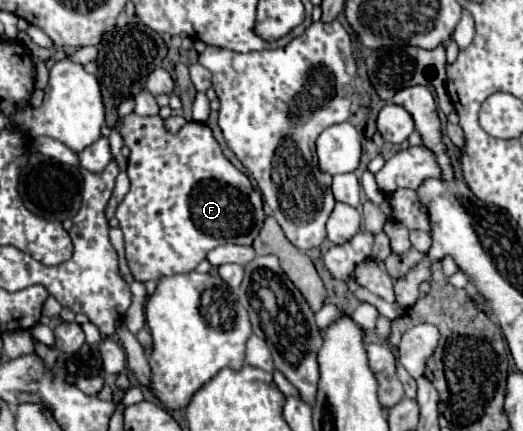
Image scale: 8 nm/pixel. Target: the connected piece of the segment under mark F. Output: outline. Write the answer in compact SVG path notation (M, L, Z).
M129 114L123 120L121 136L131 150L127 162L131 190L117 206L115 218L125 234L125 258L133 280L157 282L163 276L191 272L201 260L205 260L209 250L225 242L243 246L253 244L265 222L261 194L251 186L249 178L223 156L221 146L207 124L187 122L177 134L171 134L163 128L161 116Z

